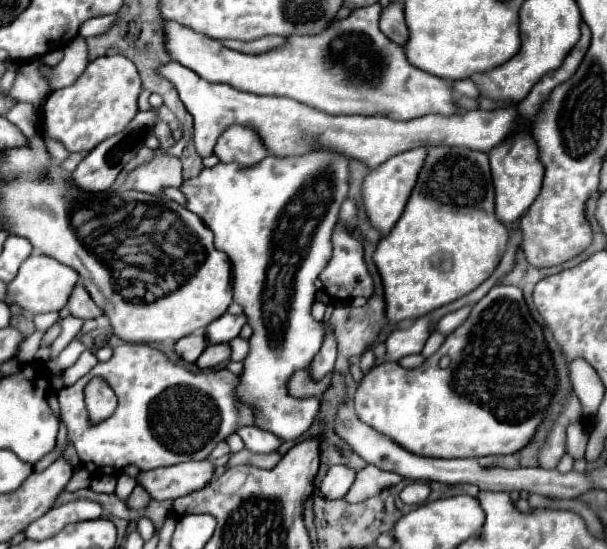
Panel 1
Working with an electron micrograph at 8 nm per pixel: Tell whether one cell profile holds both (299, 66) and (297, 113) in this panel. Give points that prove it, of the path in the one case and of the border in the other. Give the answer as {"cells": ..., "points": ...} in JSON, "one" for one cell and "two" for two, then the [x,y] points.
{"cells":"two","points":[[244,91],[264,96],[293,98],[302,104],[306,104],[306,106],[322,110],[326,114],[352,115]]}

